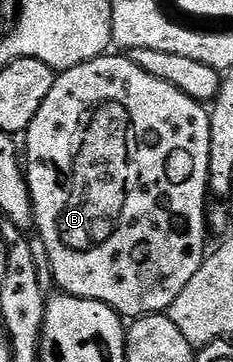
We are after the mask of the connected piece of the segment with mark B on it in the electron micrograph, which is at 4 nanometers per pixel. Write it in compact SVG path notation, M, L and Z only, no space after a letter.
M107 53L98 59L88 61L84 65L76 65L72 69L61 72L52 85L52 93L44 97L44 105L40 105L40 113L32 121L30 128L24 133L24 170L26 183L30 186L30 196L34 202L34 227L37 238L42 239L46 247L48 261L51 262L54 282L67 295L75 295L81 299L95 299L107 303L113 311L133 321L144 315L156 315L169 312L170 306L184 293L184 285L196 277L200 265L206 260L206 199L210 189L208 173L208 153L210 152L210 112L198 100L177 88L176 85L164 81L160 77L152 77L152 73L144 73L140 65L136 65L122 53Z

